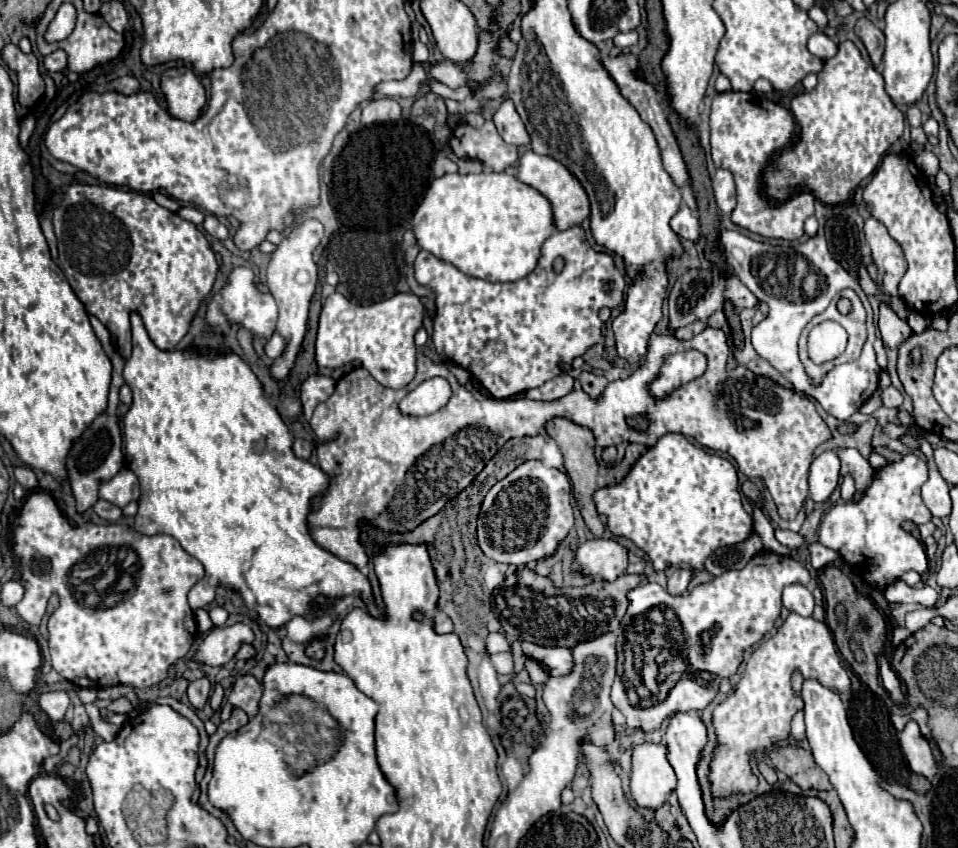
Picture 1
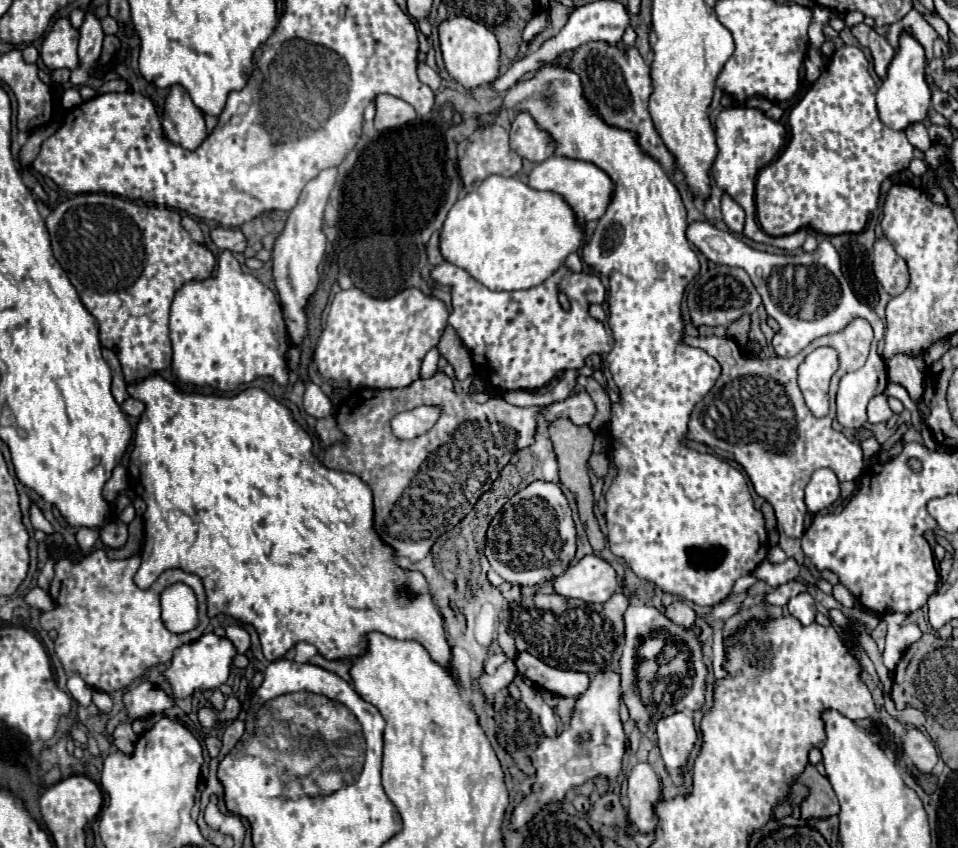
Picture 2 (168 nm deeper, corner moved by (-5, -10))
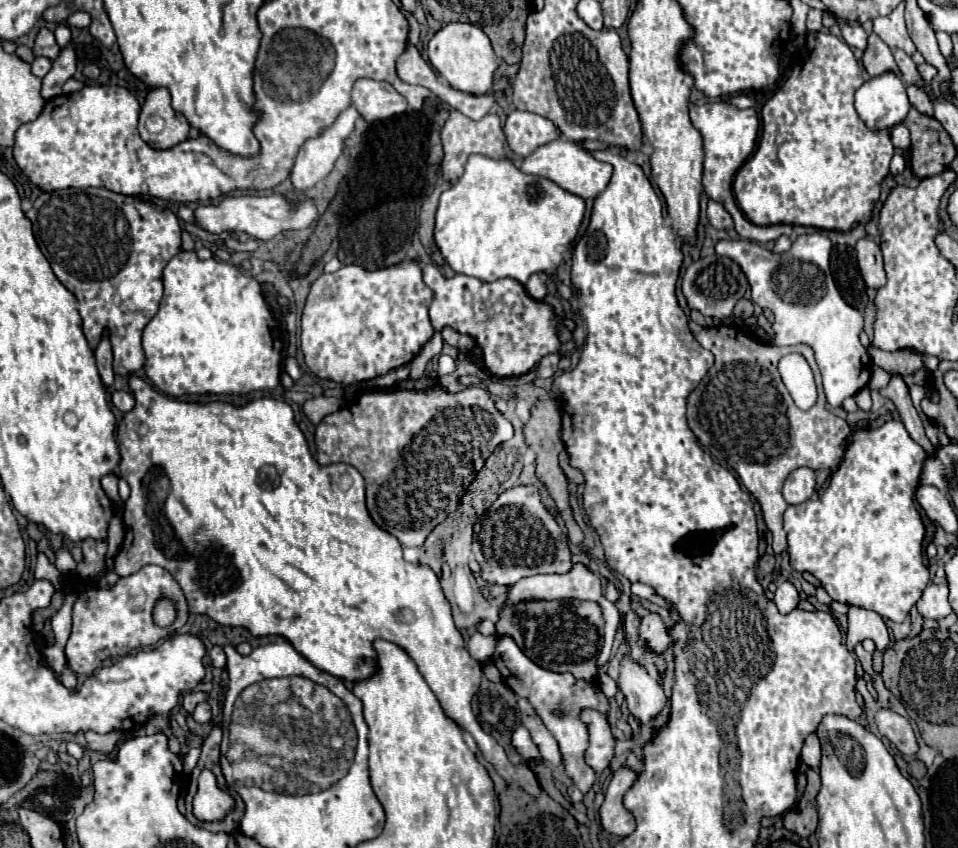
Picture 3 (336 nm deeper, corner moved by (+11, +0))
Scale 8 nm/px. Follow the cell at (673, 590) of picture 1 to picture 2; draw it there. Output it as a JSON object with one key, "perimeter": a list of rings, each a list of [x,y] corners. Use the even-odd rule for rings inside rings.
{"perimeter":[[[676,598],[676,600],[666,608],[666,616],[668,616],[670,620],[674,620],[676,624],[684,626],[684,628],[692,626],[694,620],[696,620],[694,610],[692,610],[692,608],[688,606],[688,602],[684,602],[682,598]]]}

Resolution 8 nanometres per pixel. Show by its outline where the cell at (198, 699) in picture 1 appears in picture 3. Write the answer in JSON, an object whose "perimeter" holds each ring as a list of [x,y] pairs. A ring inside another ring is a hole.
{"perimeter":[[[208,702],[198,704],[196,710],[194,710],[194,714],[192,714],[192,718],[194,718],[198,724],[206,724],[206,722],[210,722],[210,720],[212,720],[212,712],[210,712]]]}

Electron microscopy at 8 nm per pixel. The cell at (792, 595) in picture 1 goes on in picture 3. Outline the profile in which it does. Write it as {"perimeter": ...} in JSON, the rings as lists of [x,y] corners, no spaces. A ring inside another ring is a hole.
{"perimeter":[[[782,582],[774,592],[774,602],[780,610],[780,614],[788,614],[798,606],[798,590],[792,582]]]}

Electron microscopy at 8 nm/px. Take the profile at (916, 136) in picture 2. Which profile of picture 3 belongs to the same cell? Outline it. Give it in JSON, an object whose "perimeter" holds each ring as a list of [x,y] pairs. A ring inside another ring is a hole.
{"perimeter":[[[898,124],[890,130],[890,138],[892,138],[892,144],[898,148],[898,150],[908,150],[910,148],[910,134],[908,134],[908,128],[904,124]]]}

